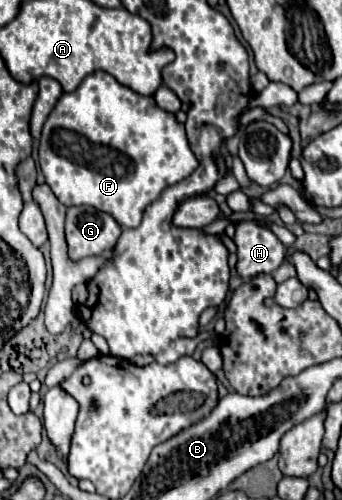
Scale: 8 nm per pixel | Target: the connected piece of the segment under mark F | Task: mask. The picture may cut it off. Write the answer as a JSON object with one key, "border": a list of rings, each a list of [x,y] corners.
{"border":[[[97,70],[55,104],[41,130],[39,166],[61,204],[87,204],[109,212],[123,228],[135,228],[143,210],[167,186],[187,178],[199,160],[175,114],[159,108],[153,96],[137,94]]]}

